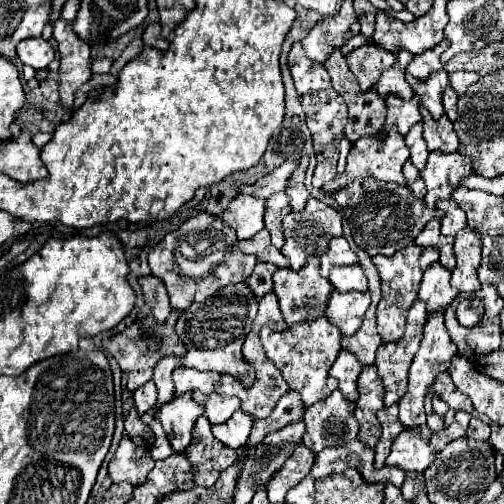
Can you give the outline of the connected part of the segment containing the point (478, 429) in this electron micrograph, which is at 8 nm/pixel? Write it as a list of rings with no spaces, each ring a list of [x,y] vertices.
[[[471,418],[471,422],[469,422],[469,428],[467,428],[467,438],[473,438],[473,440],[489,440],[489,434],[491,434],[491,428],[489,428],[489,424],[485,424],[483,420],[479,420],[479,418]]]

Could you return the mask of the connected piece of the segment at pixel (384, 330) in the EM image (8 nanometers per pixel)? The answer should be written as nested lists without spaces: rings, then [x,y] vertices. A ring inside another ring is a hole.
[[[409,244],[401,250],[397,250],[393,256],[385,256],[385,254],[373,256],[373,264],[379,268],[381,288],[383,288],[381,302],[377,304],[377,330],[383,338],[383,342],[397,342],[403,336],[405,318],[407,318],[411,304],[417,298],[421,276],[425,272],[425,268],[429,268],[429,264],[433,264],[437,260],[439,260],[437,248],[421,248],[417,244]]]

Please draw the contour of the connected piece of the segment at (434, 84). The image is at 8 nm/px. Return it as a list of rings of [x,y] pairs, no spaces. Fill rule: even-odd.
[[[441,70],[441,72],[429,74],[429,78],[427,78],[425,82],[419,82],[419,80],[415,80],[413,76],[407,74],[407,80],[409,80],[413,92],[419,96],[421,106],[425,106],[425,108],[431,112],[431,116],[433,116],[435,120],[439,120],[439,118],[445,114],[443,104],[441,104],[441,96],[443,96],[443,90],[445,90],[447,84],[449,84],[449,82],[447,82],[447,72]]]

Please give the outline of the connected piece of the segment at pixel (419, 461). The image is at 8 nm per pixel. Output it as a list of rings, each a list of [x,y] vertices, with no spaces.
[[[427,426],[417,430],[403,430],[391,446],[391,454],[387,456],[387,466],[403,468],[405,472],[423,472],[435,460],[435,452],[429,448],[431,430]]]

